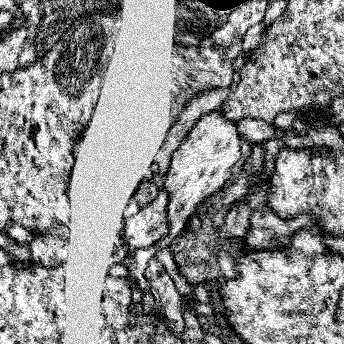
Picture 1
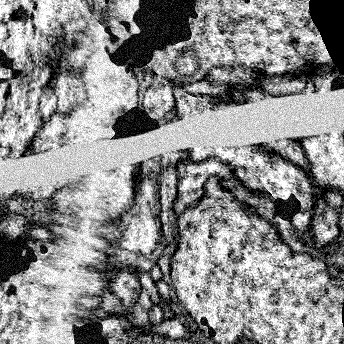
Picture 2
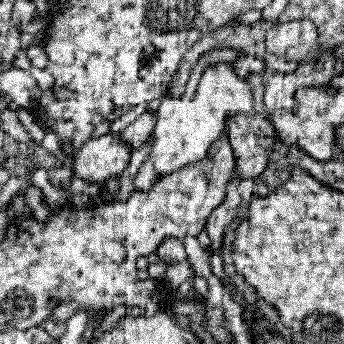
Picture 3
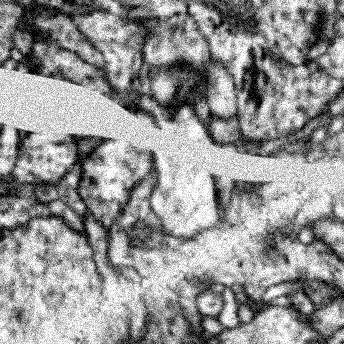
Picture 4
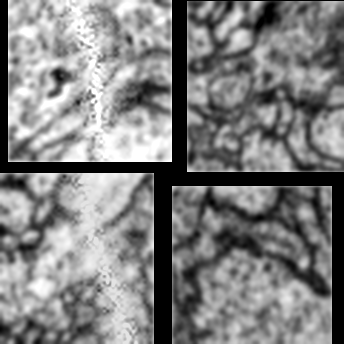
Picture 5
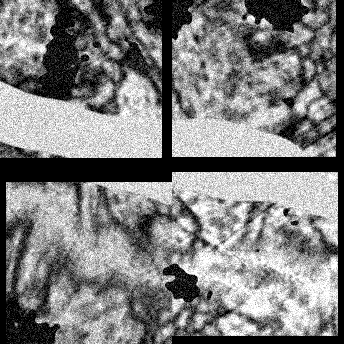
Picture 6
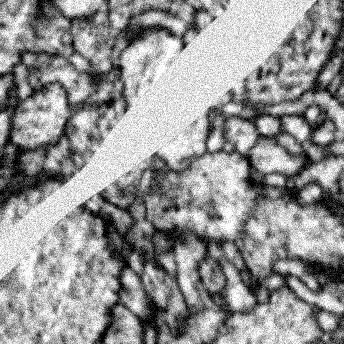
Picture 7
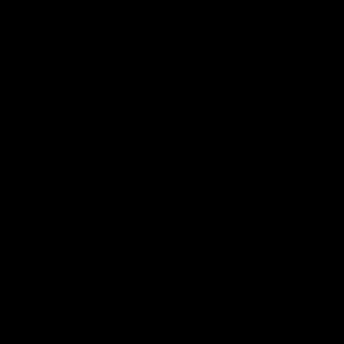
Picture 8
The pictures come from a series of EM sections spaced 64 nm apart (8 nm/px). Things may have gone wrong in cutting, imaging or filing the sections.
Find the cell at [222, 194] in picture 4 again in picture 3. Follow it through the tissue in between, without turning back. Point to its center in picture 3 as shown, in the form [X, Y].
[144, 178]

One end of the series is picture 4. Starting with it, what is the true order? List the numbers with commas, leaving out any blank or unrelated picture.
4, 7, 5, 3, 2, 1, 6

